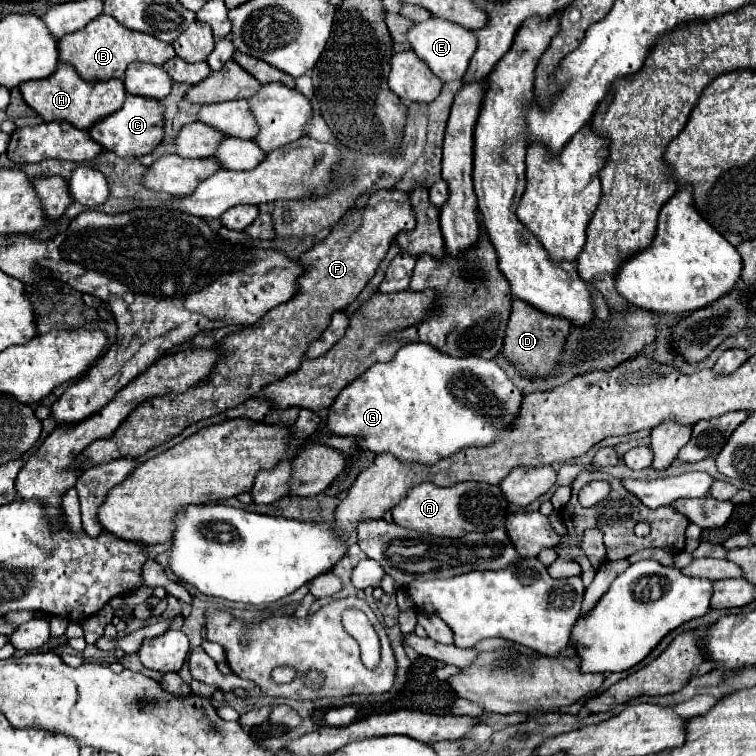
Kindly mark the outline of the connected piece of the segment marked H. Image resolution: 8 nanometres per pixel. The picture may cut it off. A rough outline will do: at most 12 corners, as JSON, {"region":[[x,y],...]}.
{"region":[[59,63],[21,83],[43,121],[89,129],[127,97],[121,79],[87,83]]}

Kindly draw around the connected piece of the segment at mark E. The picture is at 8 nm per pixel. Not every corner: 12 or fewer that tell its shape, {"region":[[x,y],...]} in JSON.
{"region":[[431,17],[407,41],[443,83],[465,75],[473,31]]}

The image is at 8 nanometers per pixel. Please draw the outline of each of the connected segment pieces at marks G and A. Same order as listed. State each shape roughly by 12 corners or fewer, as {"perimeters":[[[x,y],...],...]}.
{"perimeters":[[[403,345],[327,429],[433,465],[487,447],[521,391],[493,359]],[[421,483],[391,509],[437,537],[505,525],[497,485]]]}

